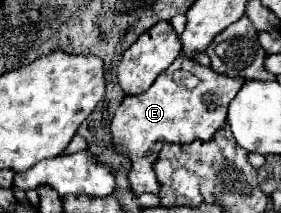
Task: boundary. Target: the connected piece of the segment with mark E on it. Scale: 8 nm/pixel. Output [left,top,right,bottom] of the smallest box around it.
[112,56,246,194]

